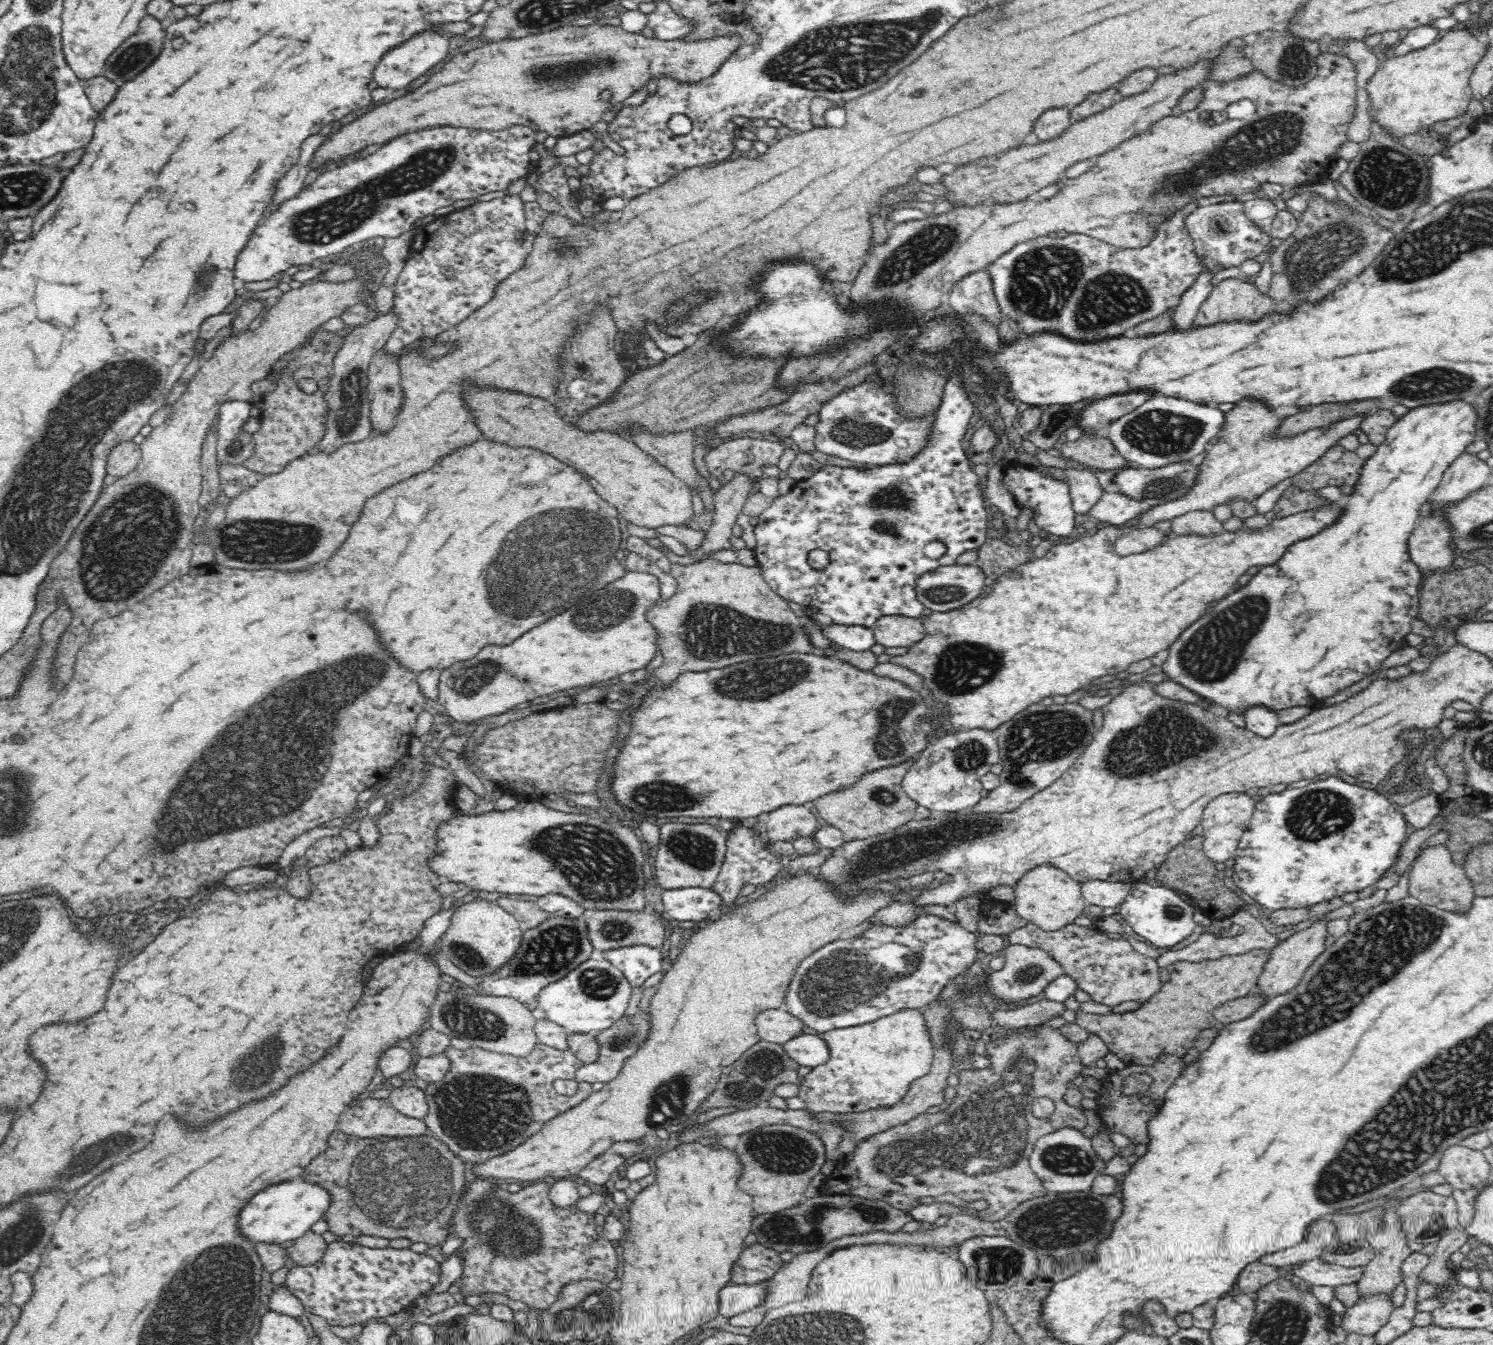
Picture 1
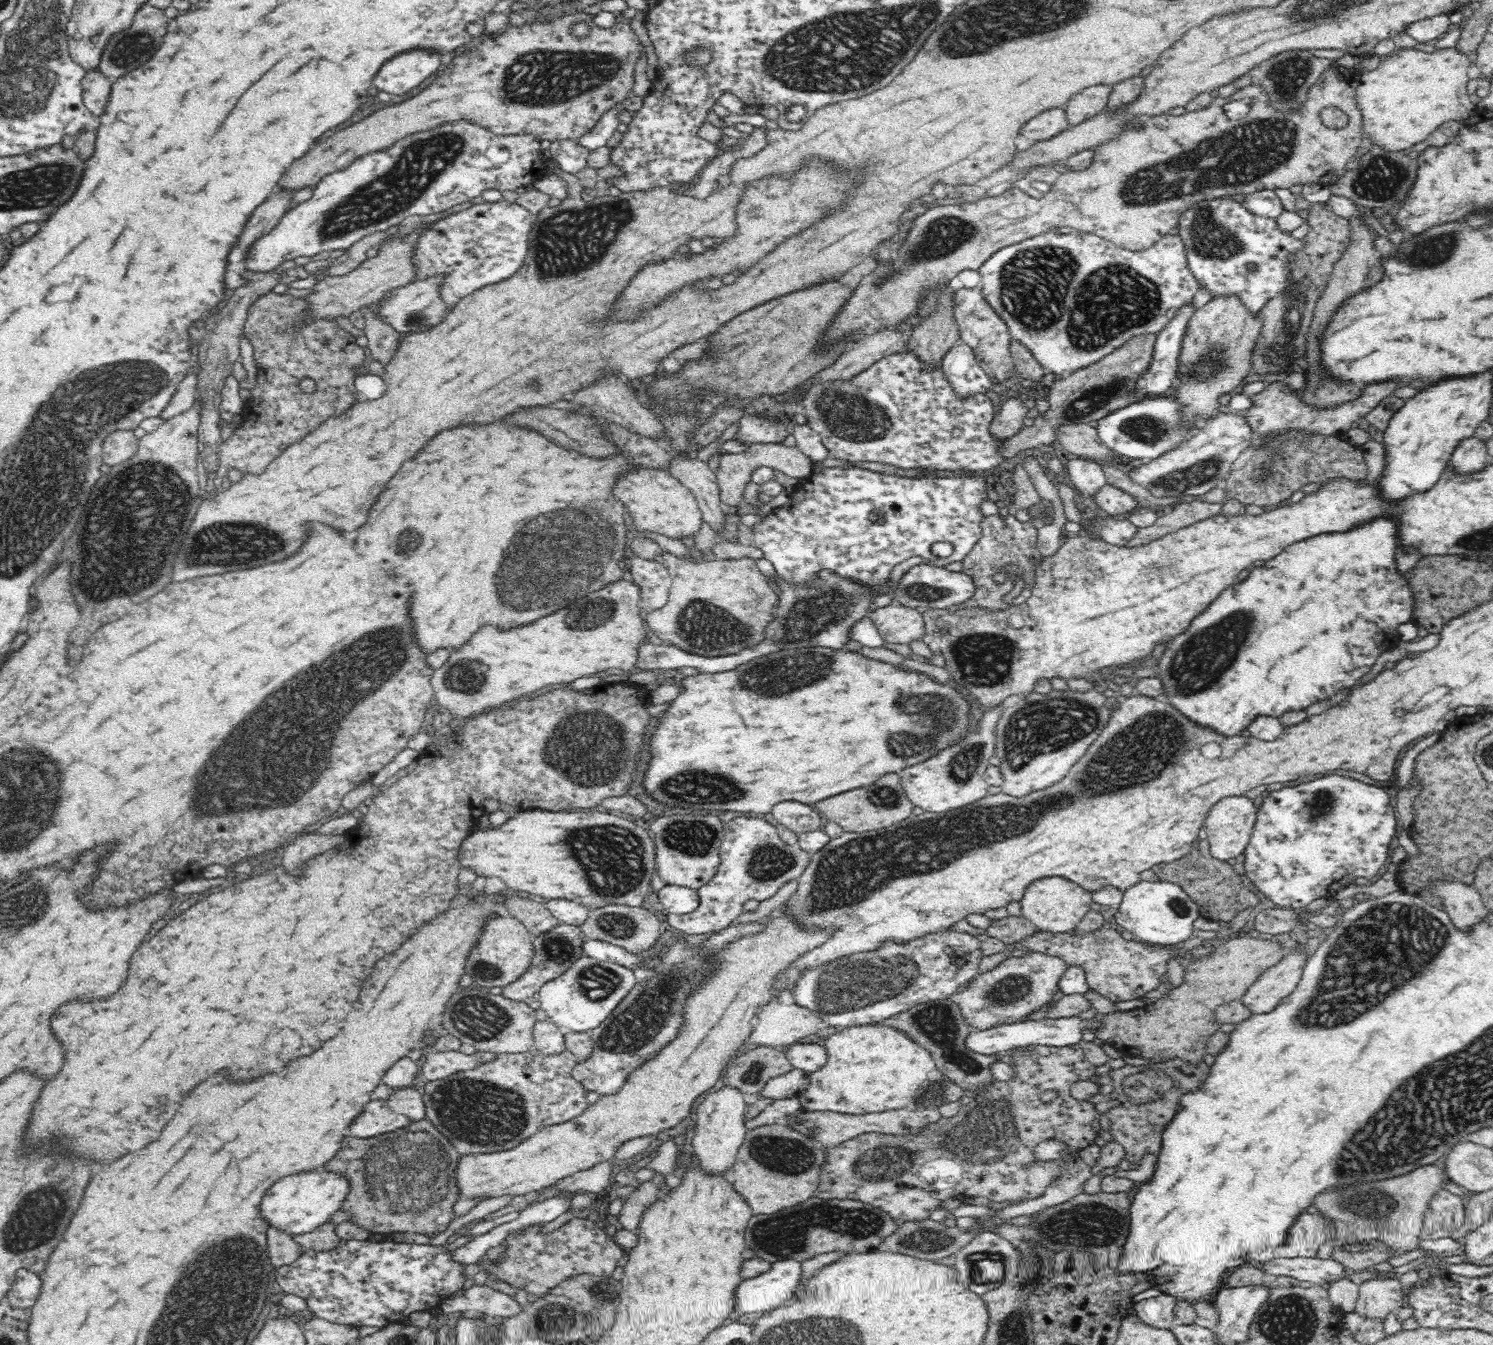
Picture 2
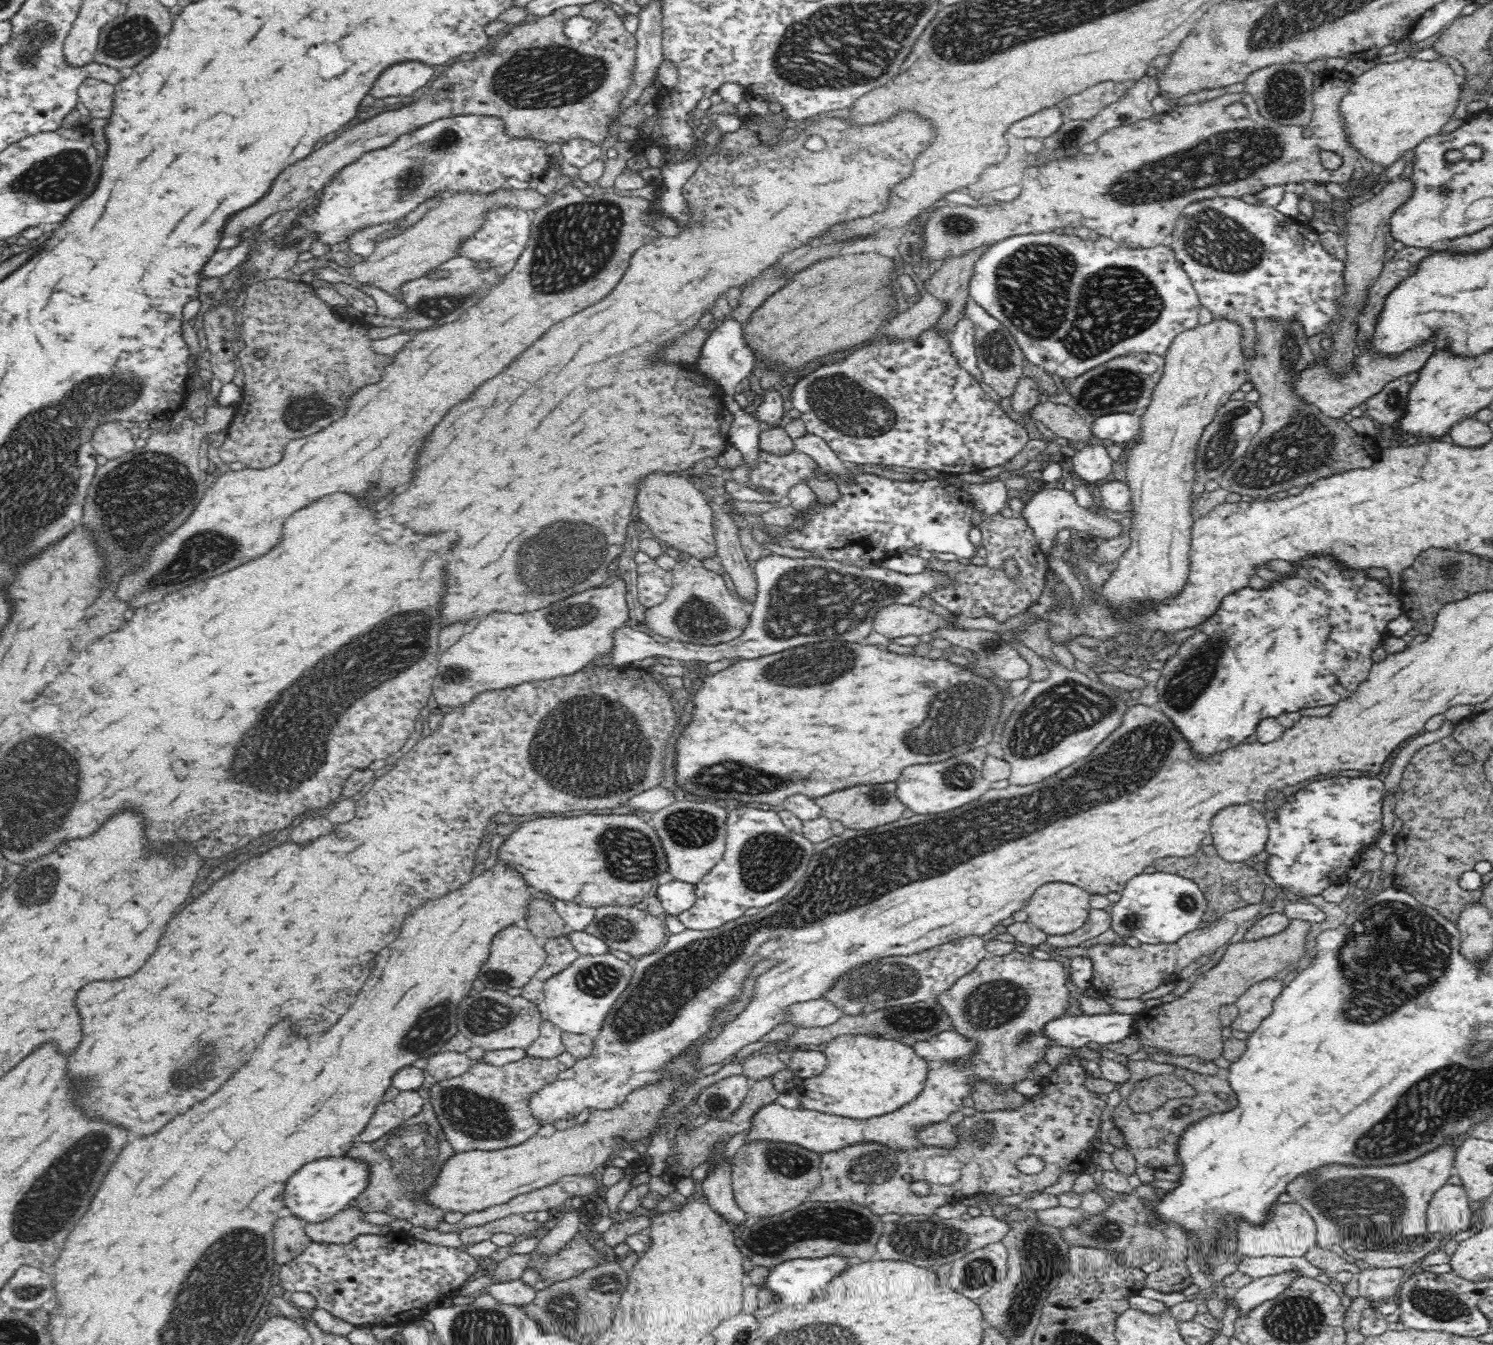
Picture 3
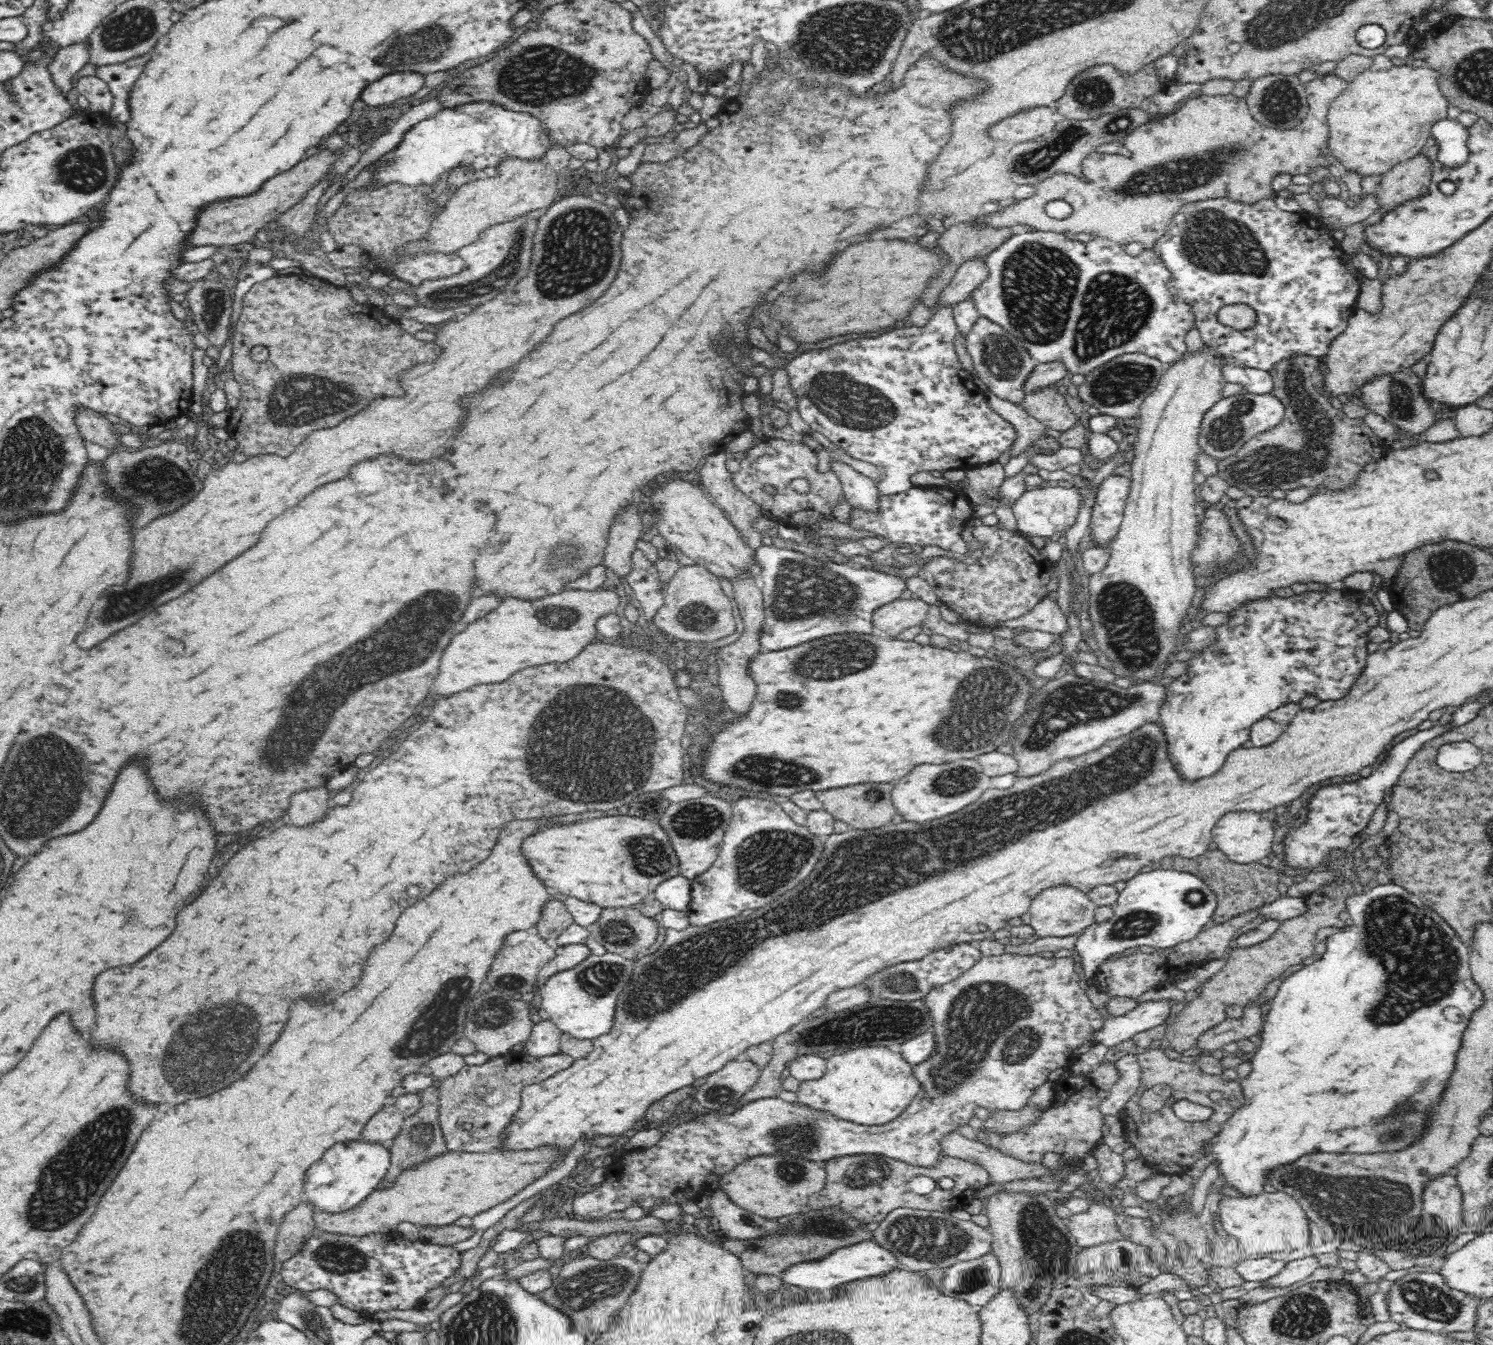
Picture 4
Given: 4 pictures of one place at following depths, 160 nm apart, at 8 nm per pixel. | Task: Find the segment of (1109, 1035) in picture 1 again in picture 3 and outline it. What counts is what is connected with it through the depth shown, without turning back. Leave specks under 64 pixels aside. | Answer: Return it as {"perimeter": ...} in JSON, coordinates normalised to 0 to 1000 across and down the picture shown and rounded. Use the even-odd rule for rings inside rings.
{"perimeter":[[[864,683],[863,688],[853,696],[841,700],[833,700],[822,703],[820,710],[814,718],[800,726],[797,735],[790,741],[778,748],[764,752],[764,757],[760,766],[765,775],[776,778],[785,784],[802,784],[812,789],[816,785],[816,775],[816,750],[820,747],[827,746],[837,733],[845,729],[855,727],[856,723],[863,720],[875,711],[875,696],[877,694],[879,686],[872,683]],[[813,776],[814,782],[808,782]]]}

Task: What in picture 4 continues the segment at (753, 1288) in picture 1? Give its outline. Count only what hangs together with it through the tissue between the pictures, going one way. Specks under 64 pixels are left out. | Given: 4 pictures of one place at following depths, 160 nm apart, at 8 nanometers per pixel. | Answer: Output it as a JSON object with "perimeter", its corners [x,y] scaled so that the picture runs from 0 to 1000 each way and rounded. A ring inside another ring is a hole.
{"perimeter":[[[584,920],[577,921],[569,926],[562,928],[551,936],[533,940],[526,944],[523,950],[528,955],[533,955],[533,956],[537,956],[537,958],[558,959],[559,961],[563,955],[572,953],[572,952],[577,952],[581,950],[591,949],[603,943],[605,942],[603,936]]]}

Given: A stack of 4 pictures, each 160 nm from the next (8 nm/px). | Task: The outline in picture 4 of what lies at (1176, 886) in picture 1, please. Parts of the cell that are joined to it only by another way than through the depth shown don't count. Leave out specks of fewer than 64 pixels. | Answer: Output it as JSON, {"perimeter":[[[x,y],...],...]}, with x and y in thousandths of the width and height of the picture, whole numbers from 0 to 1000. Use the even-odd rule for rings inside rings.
{"perimeter":[[[814,631],[808,633],[805,636],[798,639],[792,638],[791,636],[781,636],[777,641],[771,642],[770,645],[766,645],[764,648],[768,648],[768,647],[788,647],[803,651],[808,655],[809,659],[812,659],[814,668],[816,668],[816,677],[812,681],[812,684],[816,688],[827,681],[841,677],[847,671],[853,671],[859,666],[855,662],[857,651],[852,651],[849,648],[851,645],[851,643],[847,644],[843,640],[837,641],[836,642],[825,640],[818,633]]]}

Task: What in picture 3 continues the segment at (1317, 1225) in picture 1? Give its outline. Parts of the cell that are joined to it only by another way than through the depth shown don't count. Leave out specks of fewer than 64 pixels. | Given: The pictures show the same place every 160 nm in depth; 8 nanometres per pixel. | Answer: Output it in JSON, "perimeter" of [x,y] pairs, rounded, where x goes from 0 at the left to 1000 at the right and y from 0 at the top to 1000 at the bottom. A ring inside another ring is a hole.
{"perimeter":[[[853,894],[848,900],[848,907],[845,909],[837,909],[835,906],[825,906],[825,912],[828,914],[829,931],[836,934],[847,934],[847,932],[864,932],[873,934],[880,925],[881,912],[877,903],[868,894]]]}

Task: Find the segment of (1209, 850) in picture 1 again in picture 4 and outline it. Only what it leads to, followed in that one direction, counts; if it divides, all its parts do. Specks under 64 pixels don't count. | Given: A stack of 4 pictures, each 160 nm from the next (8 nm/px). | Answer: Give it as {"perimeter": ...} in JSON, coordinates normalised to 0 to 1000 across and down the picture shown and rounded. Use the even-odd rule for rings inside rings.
{"perimeter":[[[827,603],[821,604],[811,617],[813,620],[812,625],[815,628],[815,632],[818,633],[825,640],[836,642],[843,641],[849,636],[853,626],[853,616],[852,611],[848,609],[846,604]]]}

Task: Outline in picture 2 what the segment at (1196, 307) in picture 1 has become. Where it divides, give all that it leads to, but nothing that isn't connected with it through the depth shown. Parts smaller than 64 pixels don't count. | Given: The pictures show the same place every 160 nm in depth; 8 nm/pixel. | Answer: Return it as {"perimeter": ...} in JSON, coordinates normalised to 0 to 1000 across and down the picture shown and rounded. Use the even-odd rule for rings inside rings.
{"perimeter":[[[796,226],[792,228],[788,233],[785,240],[781,242],[781,245],[774,252],[774,263],[773,263],[773,269],[770,272],[770,278],[765,278],[762,283],[762,291],[761,294],[767,294],[768,292],[779,293],[784,288],[785,283],[786,283],[786,271],[788,271],[788,265],[790,260],[790,253],[793,250],[796,238],[799,235],[802,230],[800,227]]]}

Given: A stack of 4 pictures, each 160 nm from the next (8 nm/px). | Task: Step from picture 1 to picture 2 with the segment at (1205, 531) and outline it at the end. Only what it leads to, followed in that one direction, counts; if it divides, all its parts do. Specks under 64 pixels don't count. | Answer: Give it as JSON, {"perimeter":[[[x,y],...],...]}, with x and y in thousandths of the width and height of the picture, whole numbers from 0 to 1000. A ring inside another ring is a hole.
{"perimeter":[[[795,372],[789,373],[783,382],[777,384],[772,391],[762,393],[760,398],[752,404],[753,407],[761,407],[769,404],[778,400],[780,397],[786,396],[794,390],[798,390],[810,383],[817,381],[817,376],[812,372]]]}

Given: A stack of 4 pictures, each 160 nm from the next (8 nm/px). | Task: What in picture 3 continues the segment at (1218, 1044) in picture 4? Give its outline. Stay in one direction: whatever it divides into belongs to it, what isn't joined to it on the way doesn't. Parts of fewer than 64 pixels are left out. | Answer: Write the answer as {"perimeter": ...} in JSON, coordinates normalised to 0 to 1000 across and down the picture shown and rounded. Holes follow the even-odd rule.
{"perimeter":[[[851,727],[840,732],[827,745],[829,755],[825,760],[824,764],[829,767],[839,768],[844,761],[851,755],[853,742],[860,735],[859,729]]]}

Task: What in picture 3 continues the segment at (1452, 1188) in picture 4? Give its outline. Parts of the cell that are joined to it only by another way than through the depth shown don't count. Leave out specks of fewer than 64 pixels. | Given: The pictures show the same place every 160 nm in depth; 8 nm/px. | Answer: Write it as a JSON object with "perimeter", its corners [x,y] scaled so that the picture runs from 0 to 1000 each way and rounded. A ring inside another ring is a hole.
{"perimeter":[[[969,880],[962,885],[956,898],[956,914],[958,916],[964,916],[969,919],[977,915],[985,914],[985,909],[987,907],[986,894],[979,882]]]}

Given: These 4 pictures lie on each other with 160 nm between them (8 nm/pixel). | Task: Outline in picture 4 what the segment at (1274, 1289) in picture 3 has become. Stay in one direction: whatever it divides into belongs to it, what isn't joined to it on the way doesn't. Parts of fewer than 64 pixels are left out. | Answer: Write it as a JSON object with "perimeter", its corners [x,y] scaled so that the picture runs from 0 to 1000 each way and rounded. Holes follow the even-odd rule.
{"perimeter":[[[883,933],[863,938],[861,940],[857,948],[847,952],[845,957],[847,958],[865,957],[866,955],[877,950],[883,942]]]}

